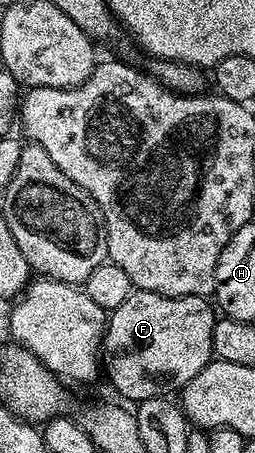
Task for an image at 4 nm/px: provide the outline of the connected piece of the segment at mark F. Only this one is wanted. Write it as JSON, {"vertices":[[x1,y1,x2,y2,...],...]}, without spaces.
{"vertices":[[132,289,129,300,121,308,110,311,107,330,103,334,101,362,105,367,105,378,123,399,138,404,150,398,170,395,170,390,182,391,183,387,205,368,213,358,213,328,217,321,217,310,207,298,181,296,170,298,157,292]]}

